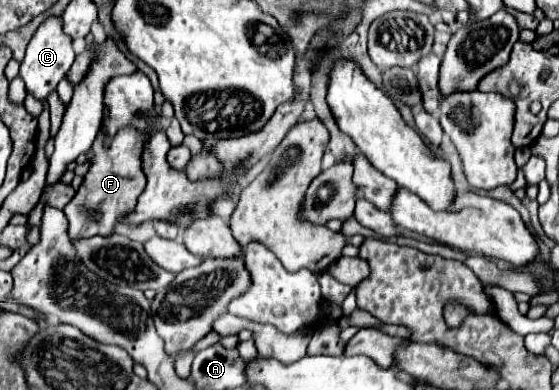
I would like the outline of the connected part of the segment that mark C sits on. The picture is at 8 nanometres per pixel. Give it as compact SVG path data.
M49 16L33 34L33 38L27 46L27 54L25 54L25 60L21 64L19 76L25 80L25 88L29 92L33 92L35 98L45 100L47 94L53 92L57 88L59 80L67 74L73 60L75 60L75 54L73 54L73 48L71 48L71 38L67 38L67 34L63 34L61 18Z

